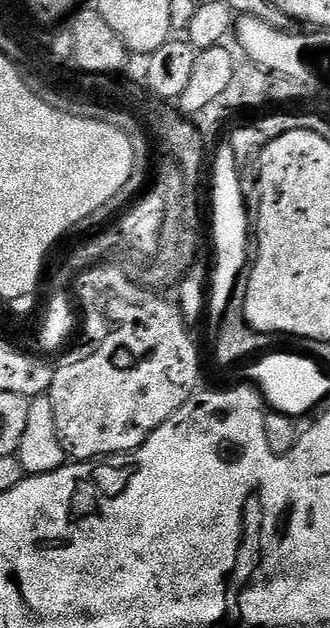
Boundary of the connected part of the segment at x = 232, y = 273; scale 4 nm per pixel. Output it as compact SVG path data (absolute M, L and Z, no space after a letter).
M224 143L216 155L212 183L212 239L216 253L216 267L208 297L208 311L221 311L224 316L227 314L237 277L247 268L247 249L250 246L245 190L240 178L242 177L235 165L233 149L228 143Z

